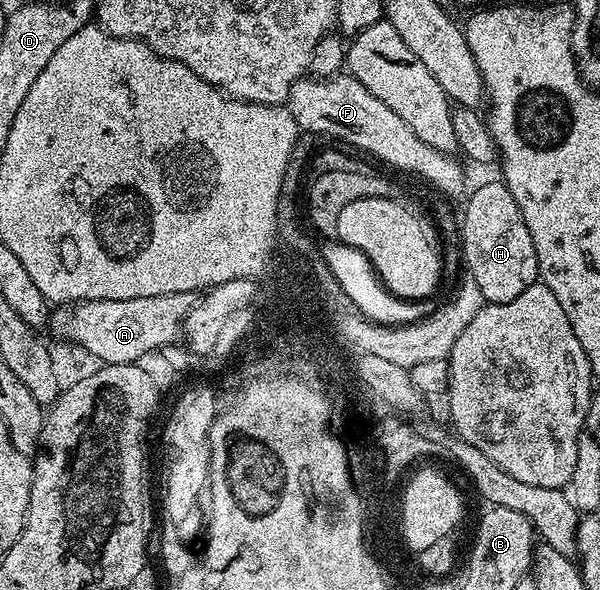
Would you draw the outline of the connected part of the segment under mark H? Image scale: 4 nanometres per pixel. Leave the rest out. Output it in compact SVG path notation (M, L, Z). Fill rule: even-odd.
M498 179L483 184L467 200L467 209L461 212L461 260L465 265L466 275L481 289L484 301L489 304L513 302L531 284L539 280L539 263L533 238L529 238L529 226L521 218L513 194L509 194L507 185Z

